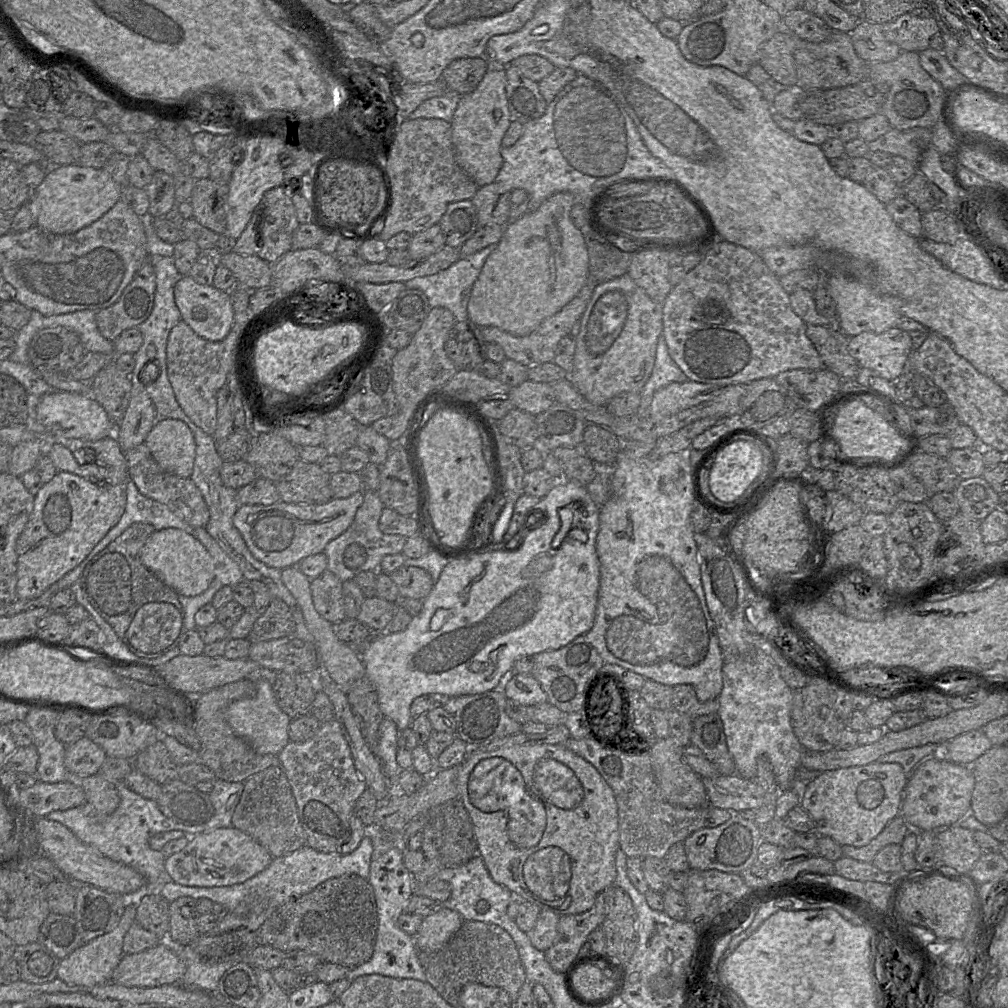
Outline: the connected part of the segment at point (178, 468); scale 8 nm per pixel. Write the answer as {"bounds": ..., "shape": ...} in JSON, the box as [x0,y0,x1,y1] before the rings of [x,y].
{"bounds":[144,419,196,478],"shape":[[[176,419],[156,421],[144,443],[160,468],[178,477],[190,478],[196,443],[186,423]]]}

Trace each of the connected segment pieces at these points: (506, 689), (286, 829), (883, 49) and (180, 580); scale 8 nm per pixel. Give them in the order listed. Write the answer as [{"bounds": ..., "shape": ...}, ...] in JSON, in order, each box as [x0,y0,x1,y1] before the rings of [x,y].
[{"bounds":[501,674,547,706],"shape":[[[510,674],[501,690],[505,697],[524,706],[547,702],[547,695],[533,675]]]},{"bounds":[231,763,306,858],"shape":[[[281,763],[255,773],[244,781],[243,792],[232,815],[231,824],[256,840],[273,858],[290,854],[306,845],[306,834],[298,818],[295,798]]]},{"bounds":[847,18,902,63],"shape":[[[862,18],[856,27],[847,33],[850,35],[856,53],[867,63],[892,61],[902,52],[897,44],[884,37],[880,23]]]},{"bounds":[141,528,214,595],"shape":[[[177,528],[155,531],[141,549],[142,564],[178,595],[203,593],[214,578],[214,561],[207,549],[192,535]]]}]

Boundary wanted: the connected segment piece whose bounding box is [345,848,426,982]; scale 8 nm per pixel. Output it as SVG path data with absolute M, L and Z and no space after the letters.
M392 848L371 861L368 883L373 888L378 913L378 929L373 955L369 961L350 969L345 979L351 982L363 975L379 974L397 979L415 979L425 982L426 975L419 962L419 950L415 938L401 930L397 923L398 917L404 912L408 901L414 894L414 882L404 865L400 848Z

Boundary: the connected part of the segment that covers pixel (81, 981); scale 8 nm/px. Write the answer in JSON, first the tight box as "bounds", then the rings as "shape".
{"bounds":[57,897,136,986],"shape":[[[136,897],[128,898],[124,913],[115,928],[89,942],[85,942],[81,947],[77,948],[67,957],[61,959],[57,970],[57,978],[69,985],[85,986],[104,984],[111,981],[112,973],[124,955],[124,936],[131,925],[135,922],[136,909]]]}

